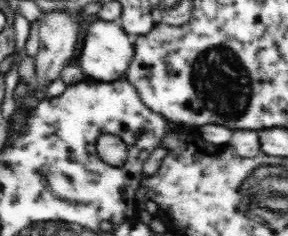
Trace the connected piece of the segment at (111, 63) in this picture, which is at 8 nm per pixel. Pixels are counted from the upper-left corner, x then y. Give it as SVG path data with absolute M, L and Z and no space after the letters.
M117 21L90 23L79 55L79 67L96 80L123 78L134 56L134 45Z

